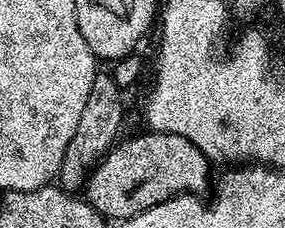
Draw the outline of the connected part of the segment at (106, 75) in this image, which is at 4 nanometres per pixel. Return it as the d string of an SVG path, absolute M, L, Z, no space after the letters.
M96 70L93 89L89 89L85 110L82 111L77 125L77 133L73 133L73 141L69 141L69 149L65 149L65 157L61 161L57 183L63 190L78 192L86 184L92 167L115 146L120 138L119 126L123 123L123 95L125 95L124 88L117 85L110 70Z

